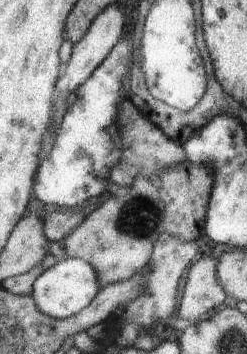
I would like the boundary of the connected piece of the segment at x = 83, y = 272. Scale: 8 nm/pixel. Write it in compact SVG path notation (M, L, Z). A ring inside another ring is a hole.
M63 257L59 263L44 270L33 283L32 296L36 306L49 317L65 319L80 313L99 293L100 284L96 271L85 260Z

